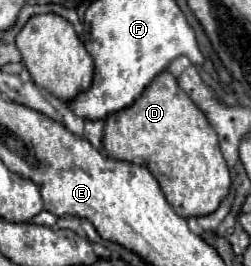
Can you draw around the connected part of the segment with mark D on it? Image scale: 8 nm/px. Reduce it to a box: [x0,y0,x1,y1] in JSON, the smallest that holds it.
[103,71,231,219]

